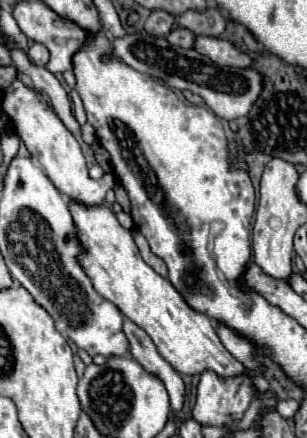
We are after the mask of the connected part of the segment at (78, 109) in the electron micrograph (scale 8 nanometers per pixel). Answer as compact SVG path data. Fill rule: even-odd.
M75 89L70 93L71 101L73 106L73 113L78 123L82 126L86 123L86 112L84 110L83 102Z

